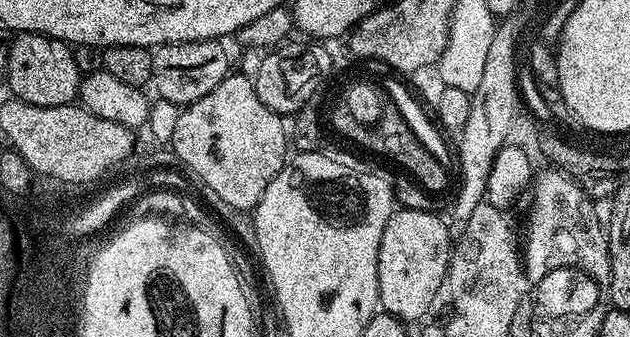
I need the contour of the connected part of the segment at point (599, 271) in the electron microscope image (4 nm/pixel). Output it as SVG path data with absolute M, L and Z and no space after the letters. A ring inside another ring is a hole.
M547 168L549 170L545 171L543 175L536 177L533 182L533 191L535 190L535 195L531 198L531 215L527 218L527 256L525 252L525 258L528 262L548 262L548 267L551 268L574 268L576 271L590 274L596 282L603 284L608 281L610 276L610 244L608 242L608 231L605 229L604 223L599 223L599 218L595 215L595 206L591 203L591 198L587 195L588 191L584 189L583 186L579 184L570 175L564 173L558 168Z

